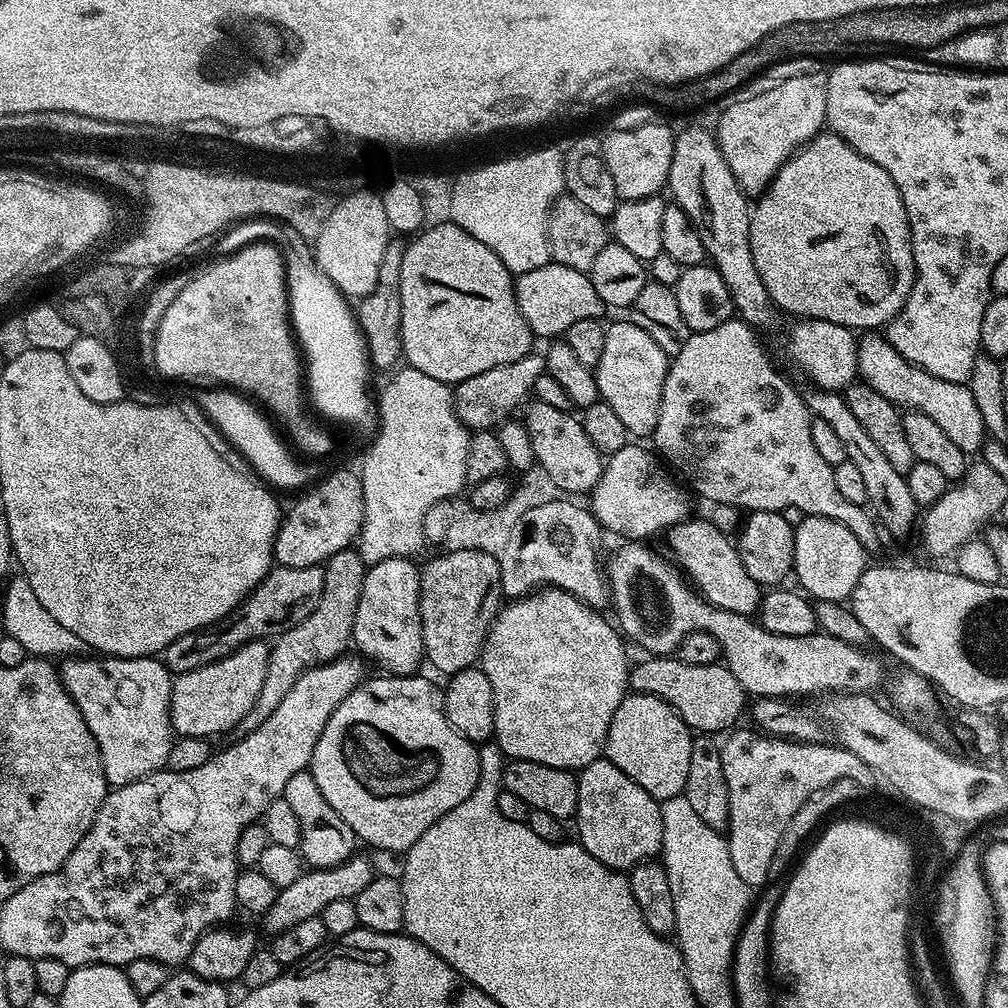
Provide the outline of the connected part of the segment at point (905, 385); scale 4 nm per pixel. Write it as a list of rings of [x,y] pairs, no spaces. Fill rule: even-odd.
[[[880,334],[861,335],[856,346],[856,353],[858,354],[858,372],[863,383],[878,390],[878,394],[882,394],[882,398],[886,398],[901,410],[926,414],[926,418],[930,418],[930,422],[934,422],[934,426],[941,428],[942,434],[946,434],[946,438],[950,438],[950,442],[954,442],[954,446],[958,446],[958,450],[962,450],[966,454],[979,453],[980,447],[984,445],[986,433],[982,422],[982,413],[978,411],[978,405],[974,403],[974,394],[970,394],[967,383],[959,384],[958,382],[946,382],[942,378],[934,378],[929,372],[906,362],[890,346],[890,342]]]

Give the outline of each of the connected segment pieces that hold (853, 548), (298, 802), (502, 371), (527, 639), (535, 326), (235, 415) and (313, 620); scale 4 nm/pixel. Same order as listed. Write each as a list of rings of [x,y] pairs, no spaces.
[[[805,516],[801,524],[795,525],[794,538],[794,580],[813,601],[834,600],[844,602],[849,599],[858,586],[858,578],[862,578],[866,567],[866,553],[862,542],[842,526],[842,522],[834,522],[821,516]]]
[[[305,770],[294,774],[290,782],[286,782],[286,790],[283,797],[286,802],[290,802],[291,809],[294,810],[295,817],[300,823],[300,847],[298,849],[303,863],[309,869],[333,868],[342,862],[346,862],[357,851],[358,841],[354,830],[342,822],[338,810],[326,802],[322,790],[318,790],[318,782],[314,782],[311,771]]]
[[[529,354],[518,358],[518,362],[494,366],[494,370],[486,370],[483,374],[474,374],[474,378],[466,378],[454,388],[456,417],[473,433],[499,428],[515,413],[512,411],[520,403],[523,405],[529,399],[534,382],[538,382],[538,378],[545,375],[545,372],[543,355]]]
[[[541,588],[531,596],[521,596],[505,603],[492,621],[492,628],[487,633],[484,648],[480,652],[478,666],[490,678],[490,690],[494,690],[494,740],[499,744],[505,757],[526,762],[542,762],[542,766],[558,766],[569,770],[579,770],[590,766],[590,762],[601,759],[608,743],[608,731],[610,722],[614,718],[614,710],[629,695],[628,674],[630,671],[630,659],[624,649],[626,640],[618,631],[617,625],[611,619],[608,620],[597,609],[583,604],[574,594],[570,594],[561,588]]]
[[[549,262],[546,266],[538,266],[538,270],[515,277],[514,283],[518,310],[522,318],[526,318],[526,326],[530,326],[533,337],[560,338],[574,322],[583,322],[585,318],[599,320],[605,315],[606,306],[602,298],[598,298],[598,290],[594,290],[588,273],[570,270],[570,266]]]
[[[210,388],[210,391],[202,396],[202,406],[209,420],[218,428],[219,432],[258,472],[256,474],[261,481],[282,490],[294,490],[300,487],[303,489],[306,486],[304,484],[310,478],[307,468],[309,465],[295,455],[277,432],[269,417],[251,399],[231,389]]]
[[[355,547],[338,550],[329,560],[324,561],[324,581],[322,582],[322,598],[318,598],[318,606],[310,610],[310,614],[298,626],[286,630],[275,637],[268,654],[266,666],[266,682],[262,684],[262,694],[258,702],[235,726],[237,733],[253,732],[278,710],[282,698],[290,694],[294,682],[306,674],[306,670],[329,664],[331,660],[345,655],[352,644],[352,631],[354,630],[354,614],[358,614],[358,598],[362,598],[362,582],[366,565],[362,562],[359,551]]]

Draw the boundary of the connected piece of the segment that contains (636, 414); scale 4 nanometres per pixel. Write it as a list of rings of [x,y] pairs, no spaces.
[[[620,318],[606,327],[606,343],[602,358],[598,358],[596,381],[600,391],[600,400],[618,414],[622,426],[633,436],[651,437],[654,426],[658,426],[658,410],[662,402],[662,386],[670,358],[639,326],[634,326],[626,318]]]

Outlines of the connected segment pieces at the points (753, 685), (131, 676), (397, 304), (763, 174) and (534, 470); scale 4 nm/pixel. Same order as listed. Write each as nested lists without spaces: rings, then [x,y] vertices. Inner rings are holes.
[[[624,542],[620,545],[621,548],[606,560],[610,608],[616,611],[614,620],[619,631],[631,643],[633,640],[638,647],[645,648],[648,651],[645,653],[652,656],[675,653],[678,642],[682,642],[686,634],[694,634],[694,630],[706,630],[714,634],[714,638],[718,638],[723,663],[730,670],[730,674],[734,674],[734,678],[742,682],[745,692],[752,698],[800,698],[796,696],[816,696],[819,692],[872,694],[883,682],[884,672],[880,669],[879,658],[864,652],[868,650],[863,647],[847,644],[819,630],[805,636],[770,634],[770,630],[766,630],[752,616],[734,614],[730,610],[716,608],[710,602],[703,600],[700,593],[682,575],[679,567],[671,559],[663,560],[654,549],[647,548],[647,543]]]
[[[89,655],[89,660],[75,664],[68,658],[59,665],[60,680],[78,706],[94,742],[98,742],[104,777],[112,788],[121,788],[141,780],[151,772],[159,772],[170,758],[174,743],[168,719],[168,703],[172,693],[173,673],[163,659],[156,656],[122,658]]]
[[[389,242],[386,254],[382,254],[382,266],[378,270],[378,282],[369,296],[355,305],[354,315],[356,323],[360,325],[360,335],[364,338],[364,346],[368,354],[371,367],[395,369],[402,360],[402,298],[400,297],[400,271],[405,245]]]
[[[823,71],[788,76],[765,92],[756,92],[745,100],[733,99],[733,104],[721,114],[714,135],[745,196],[759,197],[776,177],[776,171],[825,127],[827,85]]]
[[[539,465],[531,467],[519,477],[520,482],[511,489],[507,501],[492,513],[480,512],[471,506],[469,499],[459,496],[452,499],[454,512],[449,524],[449,530],[446,533],[443,547],[450,552],[454,550],[476,549],[482,550],[483,553],[490,553],[498,556],[505,544],[510,533],[514,530],[515,523],[522,518],[526,510],[532,510],[535,507],[542,506],[543,503],[558,501],[565,497],[565,493],[547,475],[547,471]]]

